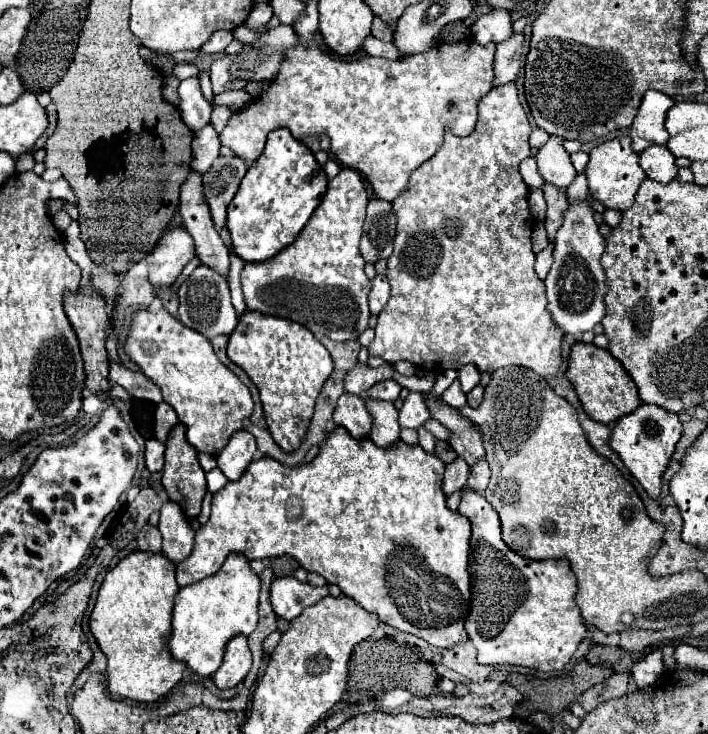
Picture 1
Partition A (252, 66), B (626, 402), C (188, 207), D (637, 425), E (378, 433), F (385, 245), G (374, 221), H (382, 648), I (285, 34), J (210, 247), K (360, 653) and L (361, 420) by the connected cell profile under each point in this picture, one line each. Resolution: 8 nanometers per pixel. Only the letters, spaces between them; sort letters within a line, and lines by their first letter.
A I
B
C J
D
E
F G
H K
L

